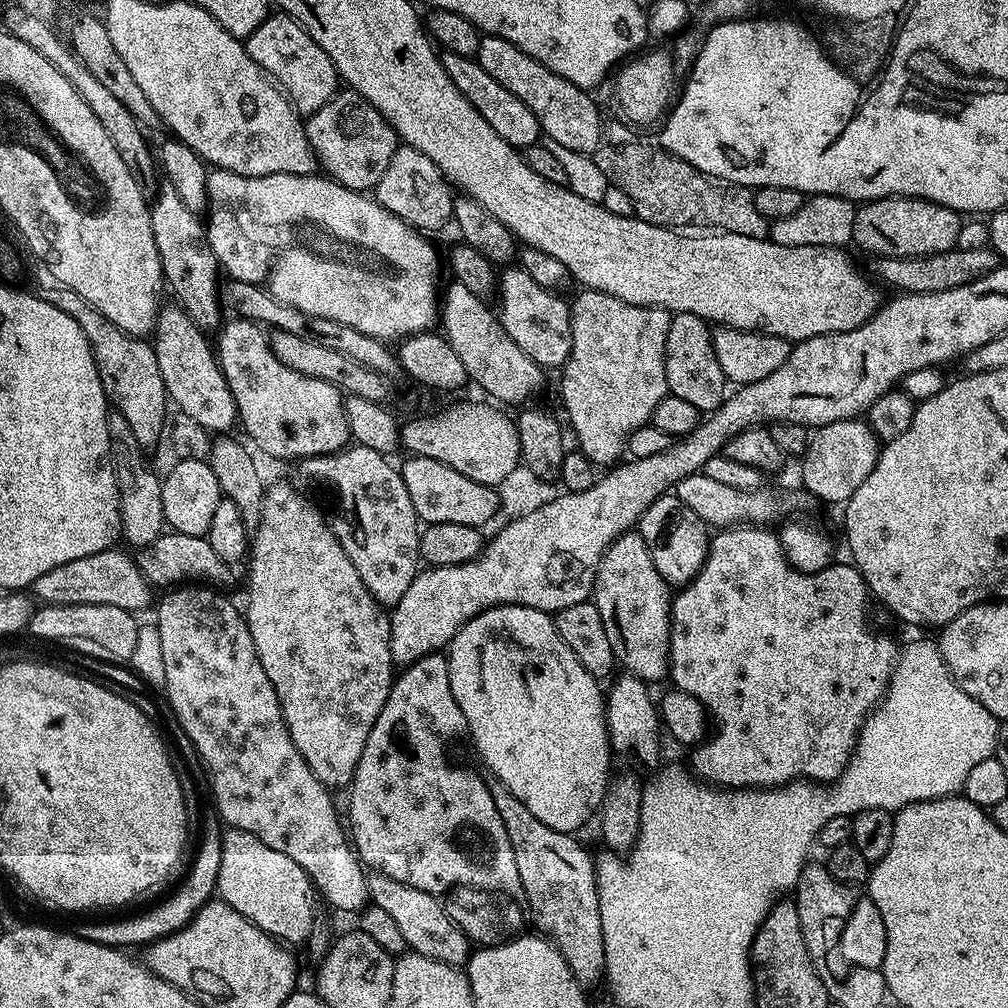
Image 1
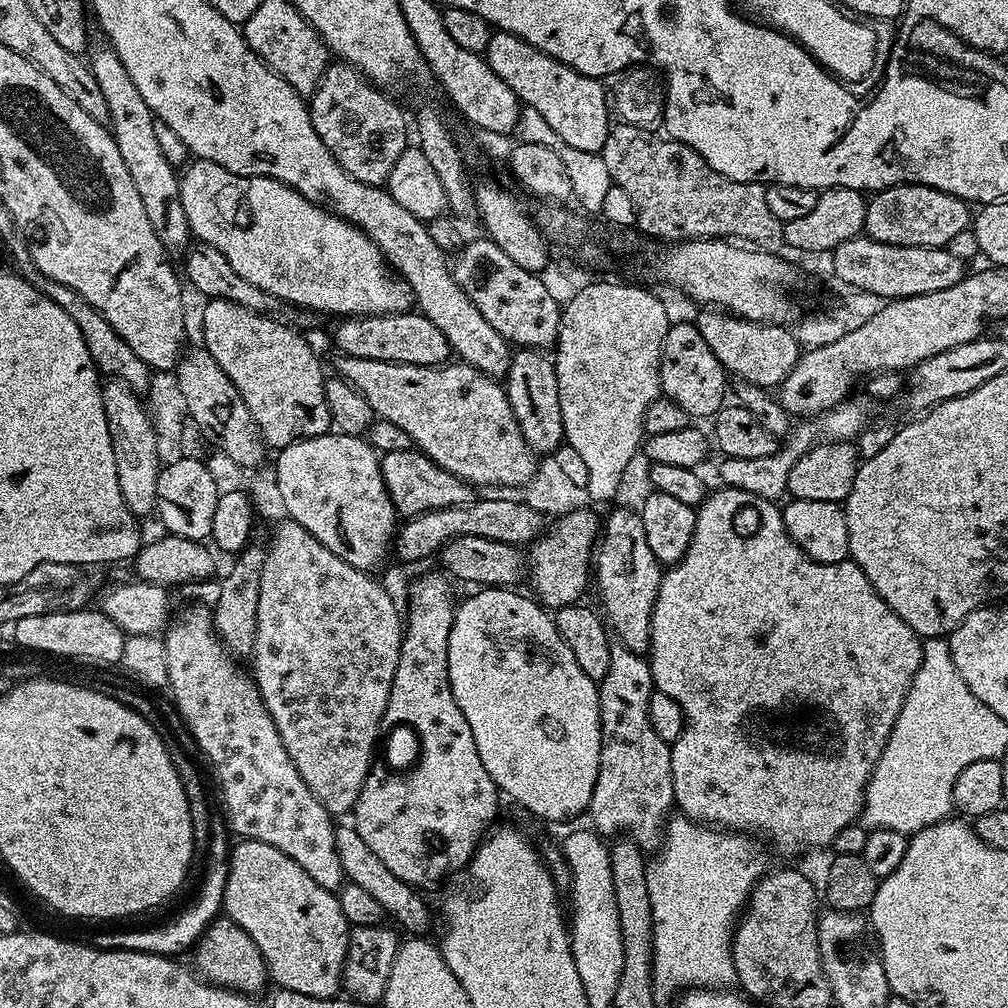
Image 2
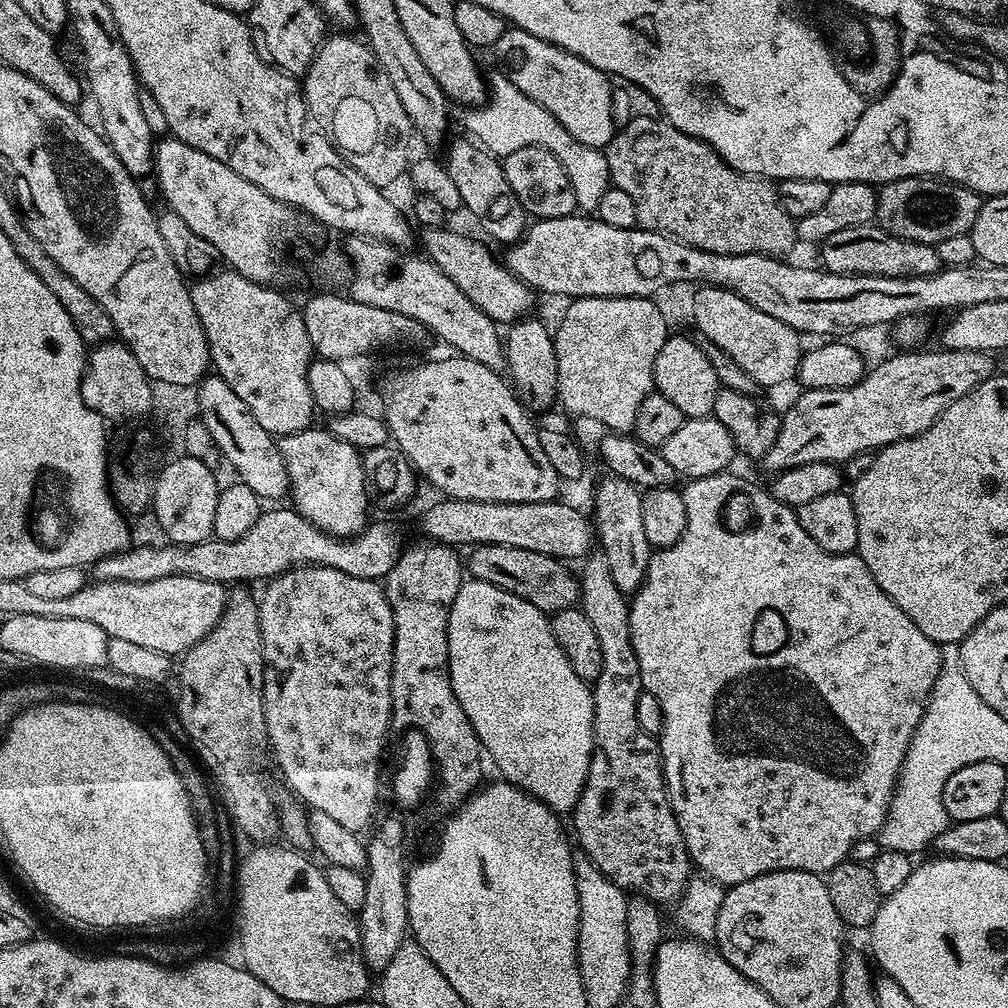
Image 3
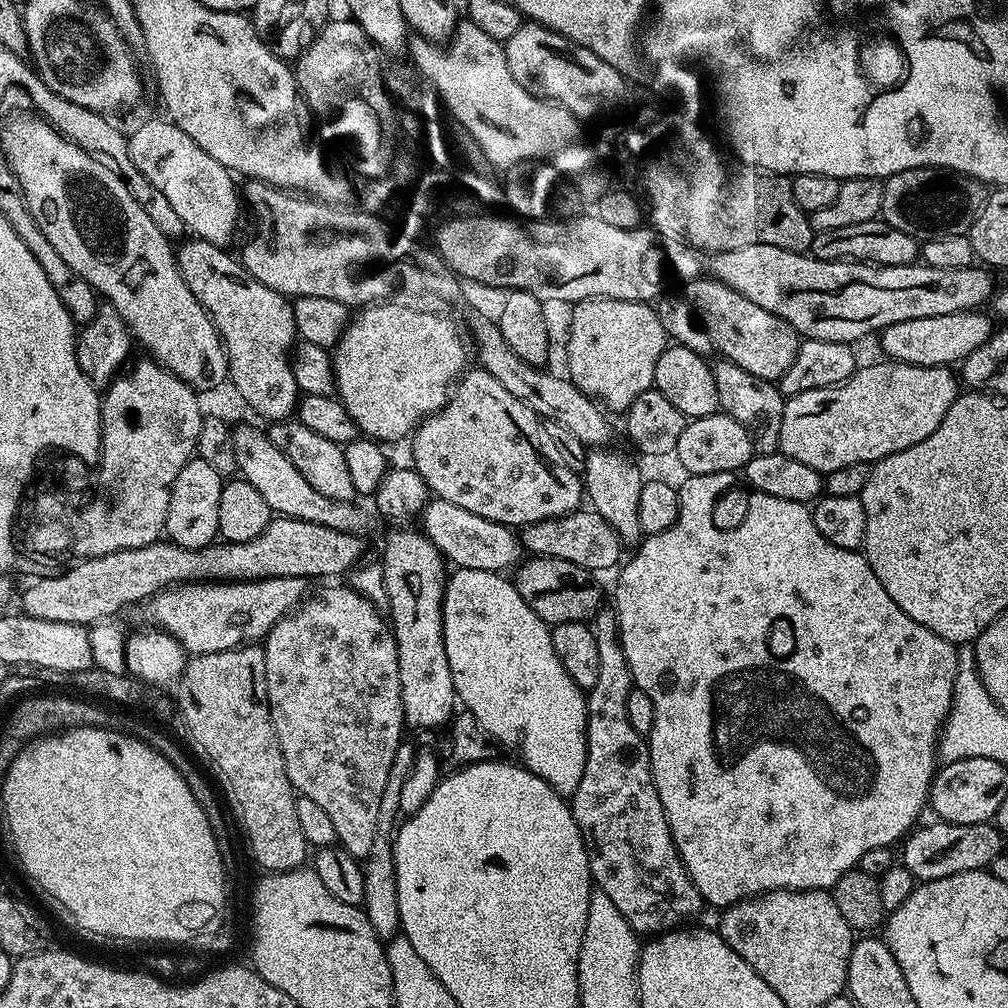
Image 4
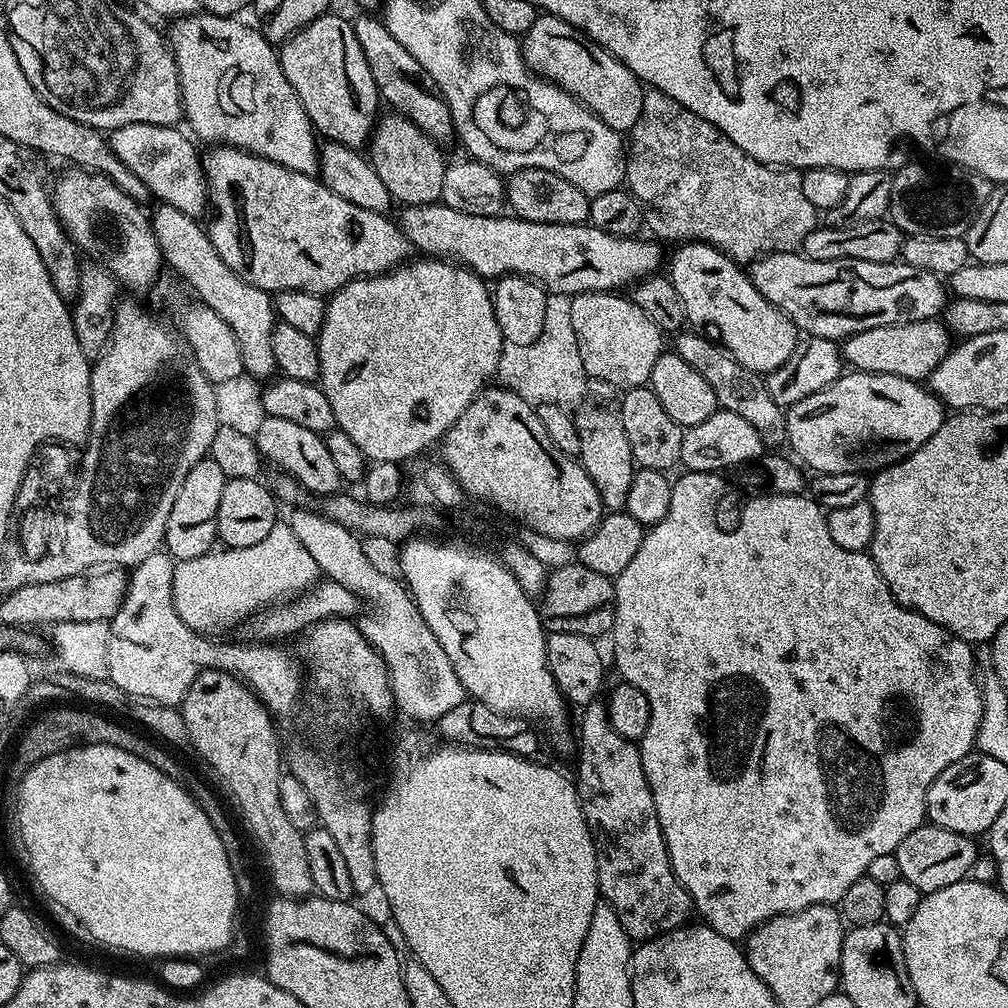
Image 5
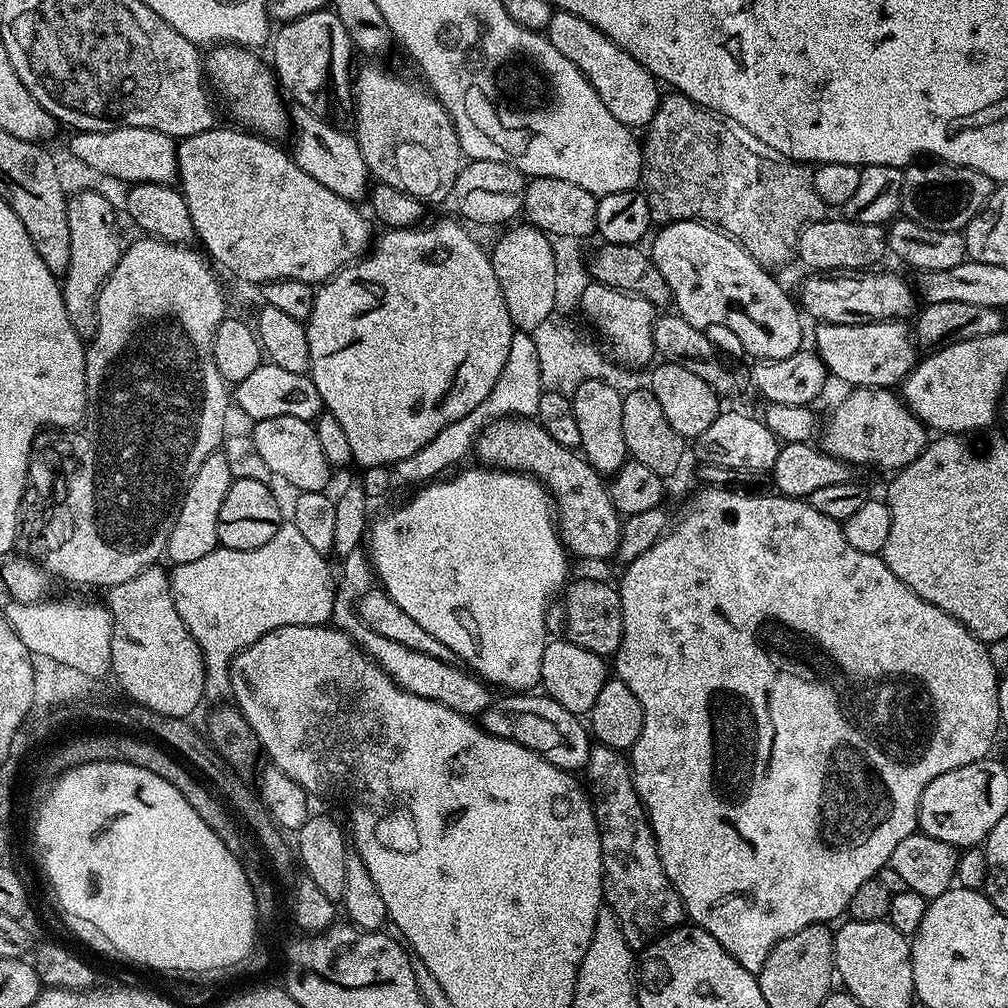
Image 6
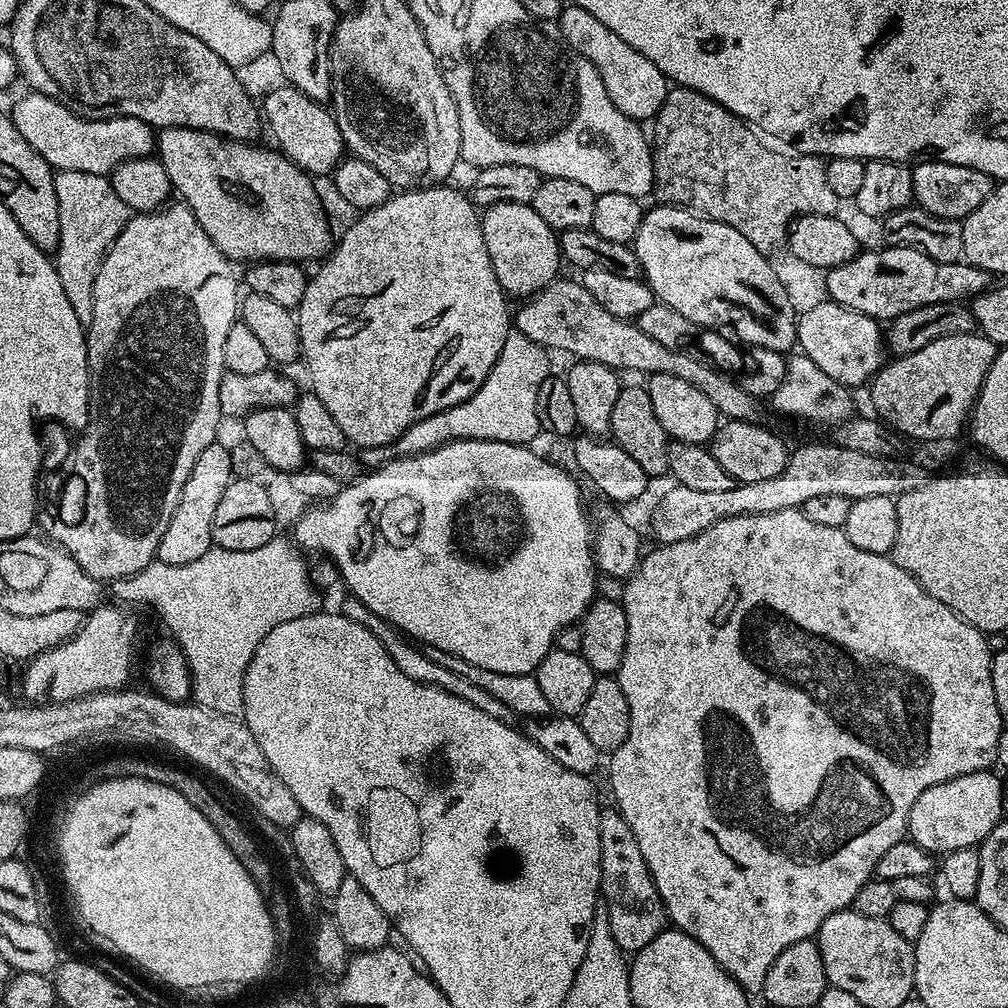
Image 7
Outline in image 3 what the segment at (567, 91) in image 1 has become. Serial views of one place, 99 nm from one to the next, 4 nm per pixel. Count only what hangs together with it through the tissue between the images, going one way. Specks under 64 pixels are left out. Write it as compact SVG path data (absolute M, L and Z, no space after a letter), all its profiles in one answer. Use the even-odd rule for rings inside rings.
M511 26L505 27L502 38L498 38L494 55L500 63L499 75L514 82L514 86L518 86L526 98L538 102L542 110L550 110L582 146L604 150L613 143L610 92L614 84L608 73L550 42L542 42L542 38L534 38L534 34L526 34L526 30Z

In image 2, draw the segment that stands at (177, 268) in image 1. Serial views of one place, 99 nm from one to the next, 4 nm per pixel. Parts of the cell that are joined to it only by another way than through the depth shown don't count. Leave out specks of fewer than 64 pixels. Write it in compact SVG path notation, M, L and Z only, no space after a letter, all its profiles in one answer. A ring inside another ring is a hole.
M104 46L90 56L90 67L99 89L102 90L102 98L106 98L110 131L118 146L118 154L122 154L122 162L126 162L126 170L130 170L130 178L134 178L134 187L138 190L138 198L142 198L142 206L146 209L146 218L150 218L150 226L154 226L154 234L158 234L165 249L183 249L189 243L192 231L188 225L186 210L182 207L177 169L166 158L166 154L162 154L154 131L156 115L150 110L150 106L146 106L142 94L138 94L138 86L134 86L130 74L126 74L122 58L118 58L112 47Z

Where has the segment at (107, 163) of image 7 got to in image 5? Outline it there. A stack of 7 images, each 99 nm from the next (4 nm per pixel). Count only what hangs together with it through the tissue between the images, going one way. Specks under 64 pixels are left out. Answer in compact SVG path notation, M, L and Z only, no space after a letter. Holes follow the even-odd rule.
M131 124L125 128L111 129L107 142L122 166L142 178L149 193L159 203L174 206L187 216L200 218L203 217L204 208L206 212L202 156L199 151L196 153L197 145L187 135L184 137L180 130L167 124Z

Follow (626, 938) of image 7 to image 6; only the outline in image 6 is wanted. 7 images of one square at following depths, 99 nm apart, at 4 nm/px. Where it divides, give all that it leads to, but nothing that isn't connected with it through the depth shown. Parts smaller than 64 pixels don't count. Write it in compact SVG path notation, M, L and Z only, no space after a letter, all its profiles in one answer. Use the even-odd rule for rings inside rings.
M596 744L588 755L586 775L586 788L591 793L592 812L596 815L602 846L603 903L612 908L620 920L620 928L629 938L644 935L652 938L671 928L679 928L686 920L684 904L670 878L666 878L666 870L662 870L656 839L634 790L632 769L625 753L618 748Z

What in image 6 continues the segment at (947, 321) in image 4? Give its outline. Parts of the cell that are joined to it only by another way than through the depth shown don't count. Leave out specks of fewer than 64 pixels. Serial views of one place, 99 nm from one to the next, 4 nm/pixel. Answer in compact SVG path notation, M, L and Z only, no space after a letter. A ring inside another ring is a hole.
M903 319L894 320L866 320L862 324L825 324L817 323L816 344L814 351L822 358L828 368L829 377L841 380L852 388L891 388L903 385L905 378L910 375L918 359L918 345L910 335Z

